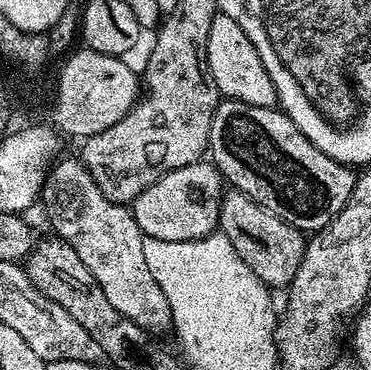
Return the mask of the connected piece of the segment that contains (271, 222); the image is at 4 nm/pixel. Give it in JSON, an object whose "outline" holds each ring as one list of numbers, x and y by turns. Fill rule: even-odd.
{"outline":[[229,189,220,198,220,234,229,238,239,257,270,289,288,288,305,253,306,236,288,218,283,218,241,191]]}

